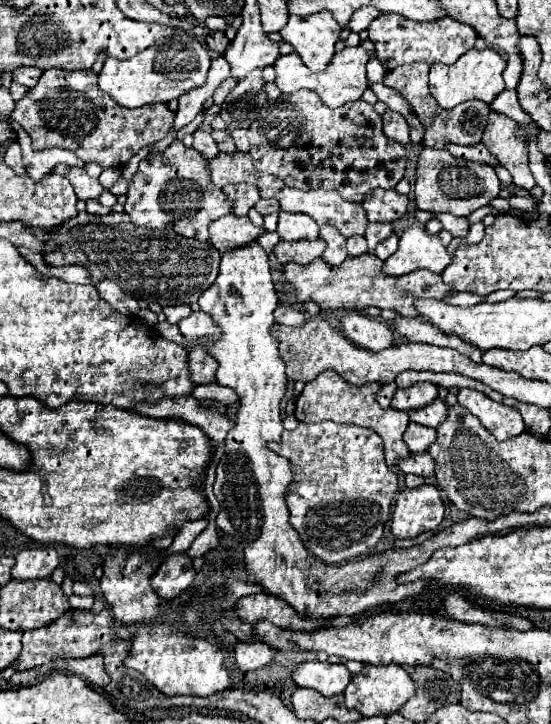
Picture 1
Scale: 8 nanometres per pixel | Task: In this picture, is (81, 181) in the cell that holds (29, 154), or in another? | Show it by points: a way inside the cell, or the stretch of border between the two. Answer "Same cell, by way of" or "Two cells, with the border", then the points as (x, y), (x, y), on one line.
Two cells, with the border (53, 172), (54, 167), (57, 164), (68, 165), (68, 167), (79, 167), (79, 169), (85, 168)

